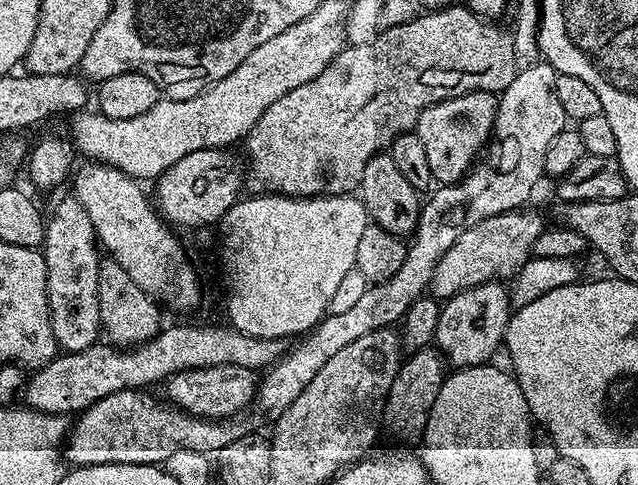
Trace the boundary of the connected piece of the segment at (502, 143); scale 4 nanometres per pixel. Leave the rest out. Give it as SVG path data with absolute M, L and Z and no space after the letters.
M536 60L532 66L527 66L524 70L522 67L516 73L513 84L509 84L509 88L505 88L497 98L494 141L486 147L485 153L467 171L467 175L463 179L459 182L440 185L439 191L436 189L430 195L432 198L428 202L426 199L422 203L419 211L419 223L415 226L415 232L410 239L407 255L401 268L397 272L393 272L393 276L389 276L389 280L368 285L365 296L361 296L361 300L357 300L357 304L352 304L346 312L327 314L313 330L308 330L296 341L299 343L292 350L290 347L283 357L262 371L255 387L255 397L251 399L250 407L242 414L237 414L234 418L218 420L198 418L197 415L188 414L187 411L178 409L166 401L158 402L151 392L144 392L142 389L113 392L109 396L97 400L88 410L82 411L74 419L65 439L66 461L72 467L104 466L110 462L158 466L169 456L173 456L175 450L192 450L210 455L212 452L225 448L225 444L233 444L233 440L252 437L256 432L262 431L259 430L262 426L270 427L275 423L283 415L285 408L289 408L289 404L293 404L293 400L297 400L297 396L301 396L301 392L305 392L305 384L309 384L309 380L313 380L313 376L317 376L317 372L321 372L325 360L330 360L336 352L341 352L341 348L353 344L353 340L358 340L361 336L369 336L369 332L385 330L402 323L407 309L416 300L424 297L428 291L431 277L437 268L437 260L441 260L441 256L445 256L445 252L449 252L449 248L453 248L453 244L461 236L461 232L473 228L473 224L481 224L481 220L489 220L489 216L497 216L506 211L520 209L528 203L526 201L530 198L539 180L544 177L545 153L548 152L548 148L556 136L562 130L568 129L569 126L565 108L561 108L561 103L557 101L556 73L557 71L552 66L542 60Z

